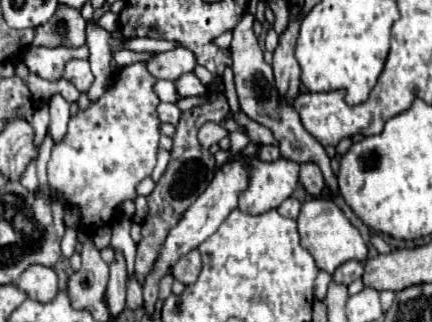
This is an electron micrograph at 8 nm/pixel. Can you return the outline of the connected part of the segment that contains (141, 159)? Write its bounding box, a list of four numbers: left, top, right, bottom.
[47,62,161,236]

